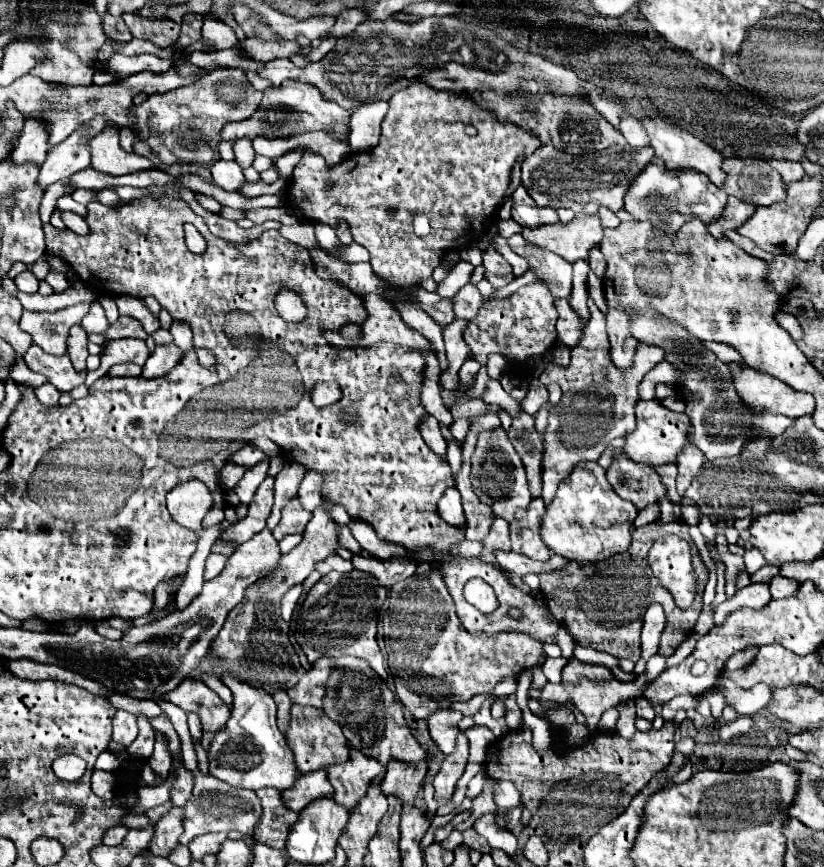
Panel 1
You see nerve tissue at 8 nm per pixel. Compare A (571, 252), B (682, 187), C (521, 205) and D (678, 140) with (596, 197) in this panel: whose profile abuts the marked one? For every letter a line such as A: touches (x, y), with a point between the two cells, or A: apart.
A: touches (586, 214)
B: touches (634, 179)
C: touches (534, 199)
D: touches (652, 150)

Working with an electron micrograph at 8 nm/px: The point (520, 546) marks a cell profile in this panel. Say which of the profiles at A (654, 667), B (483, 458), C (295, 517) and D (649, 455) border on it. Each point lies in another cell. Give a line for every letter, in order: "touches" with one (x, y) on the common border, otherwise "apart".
A: apart
B: touches (519, 510)
C: apart
D: apart

